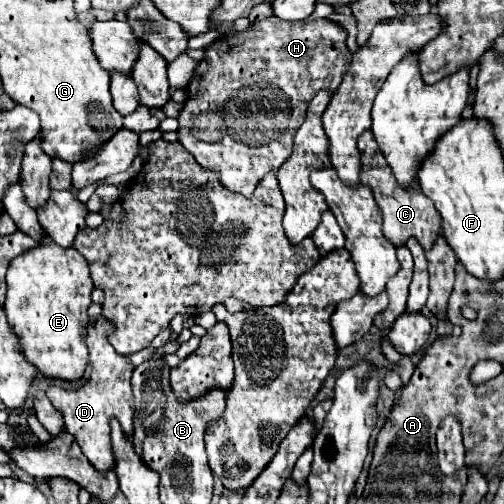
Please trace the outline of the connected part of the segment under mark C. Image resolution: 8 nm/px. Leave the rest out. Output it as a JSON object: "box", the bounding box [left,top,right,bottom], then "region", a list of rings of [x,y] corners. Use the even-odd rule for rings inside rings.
{"box":[358,130,440,250],"region":[[[364,130],[358,136],[358,150],[362,154],[362,164],[364,164],[362,174],[360,174],[360,182],[364,186],[370,186],[374,192],[374,200],[376,200],[378,208],[382,210],[382,218],[384,218],[384,236],[394,246],[404,244],[410,236],[416,236],[424,250],[432,248],[436,236],[440,234],[440,212],[436,210],[434,202],[420,192],[418,182],[414,182],[410,188],[402,188],[398,184],[392,168],[388,166],[384,154],[380,152],[380,148],[372,136],[372,130]]]}

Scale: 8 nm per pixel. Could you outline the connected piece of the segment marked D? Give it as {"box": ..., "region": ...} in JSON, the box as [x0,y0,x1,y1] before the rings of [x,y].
{"box":[46,316,134,470],"region":[[[98,316],[94,324],[88,322],[86,346],[90,350],[90,380],[86,380],[80,388],[68,390],[68,392],[60,386],[50,386],[46,390],[50,402],[64,414],[66,430],[74,436],[84,456],[98,470],[110,470],[114,466],[114,456],[110,446],[110,418],[118,418],[122,424],[122,430],[130,436],[132,416],[134,416],[134,396],[130,386],[130,376],[134,366],[128,356],[118,354],[110,346],[108,342],[110,334],[112,334],[112,322],[104,320],[104,316]]]}

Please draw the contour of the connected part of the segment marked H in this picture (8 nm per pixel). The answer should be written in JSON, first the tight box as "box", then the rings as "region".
{"box":[178,16,352,196],"region":[[[276,16],[256,20],[244,32],[226,32],[204,50],[202,62],[186,88],[186,102],[178,114],[180,144],[206,168],[220,174],[220,182],[250,196],[266,172],[276,172],[292,154],[292,140],[304,122],[306,108],[320,88],[334,92],[348,72],[352,52],[346,46],[346,30],[328,18],[282,22]]]}

